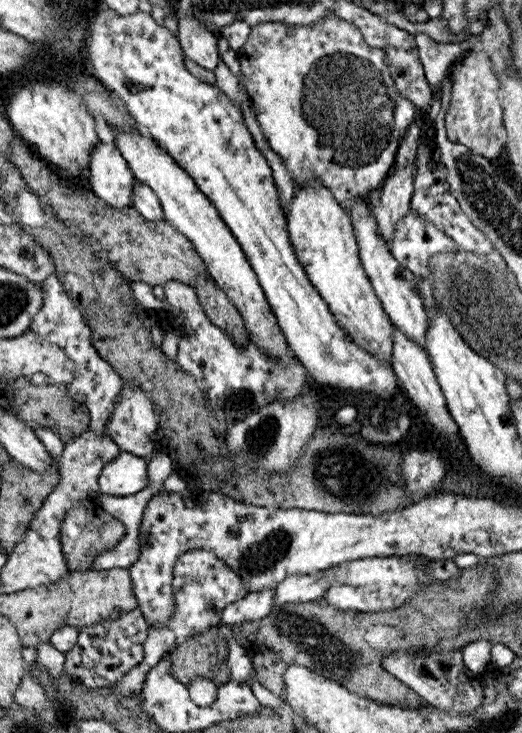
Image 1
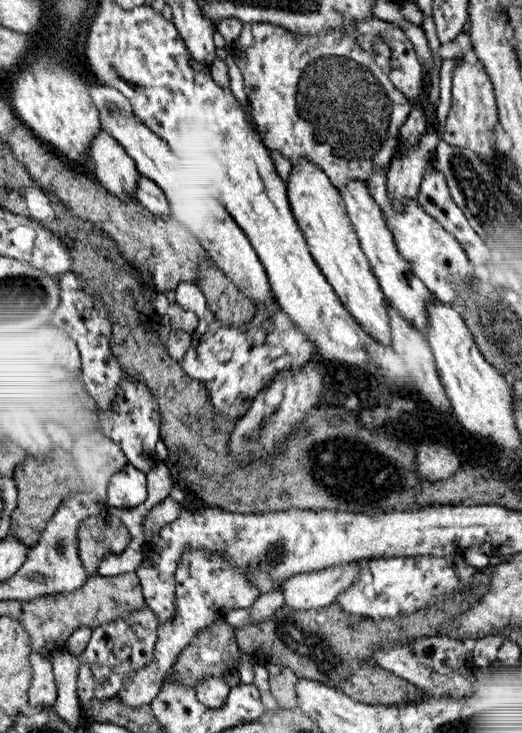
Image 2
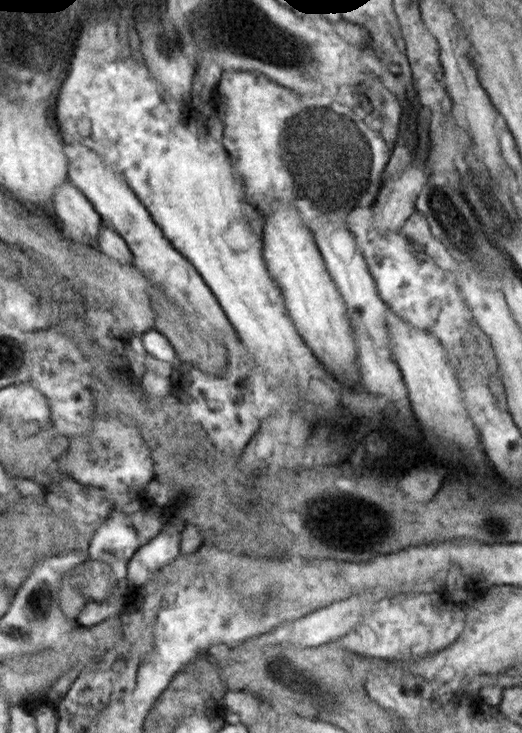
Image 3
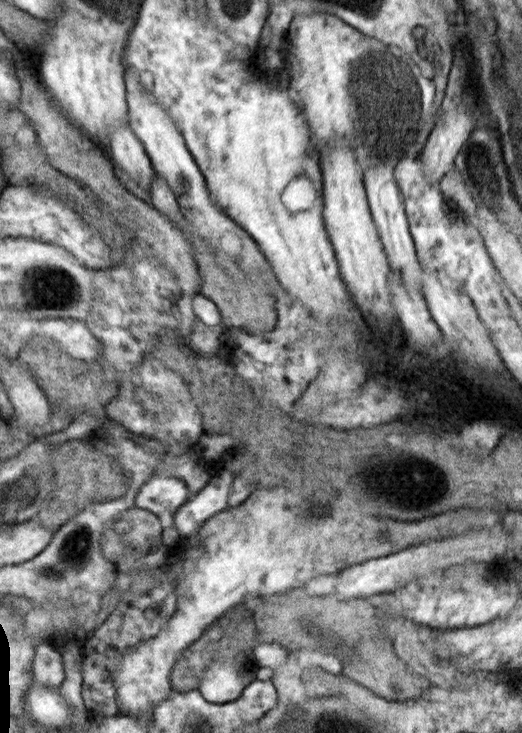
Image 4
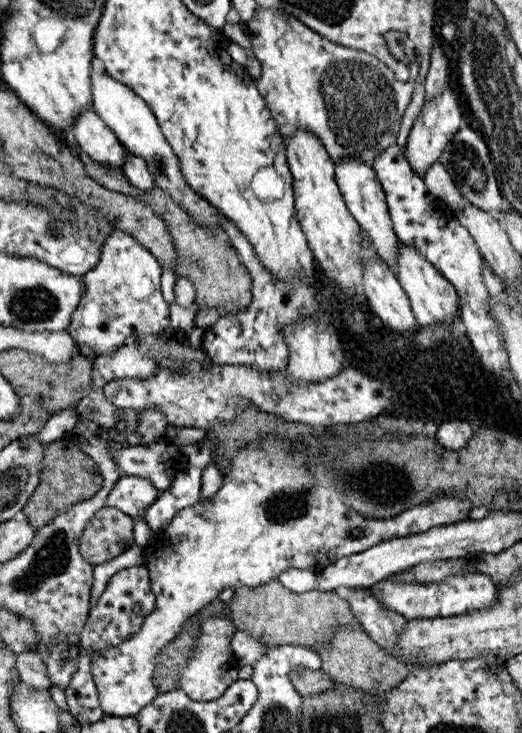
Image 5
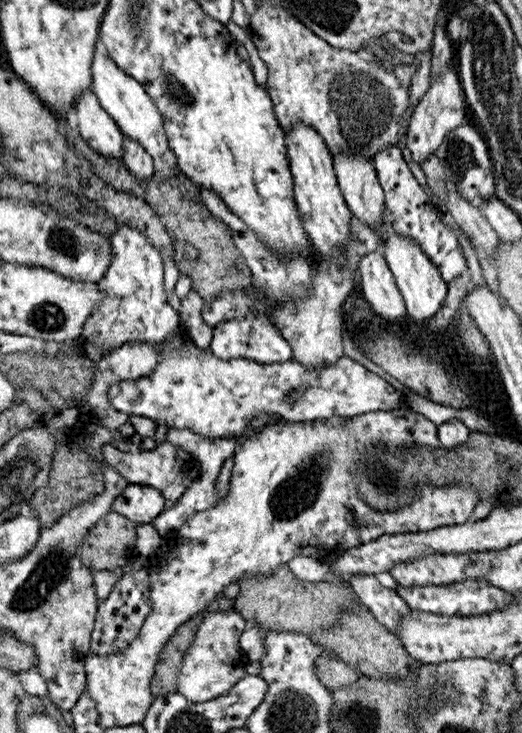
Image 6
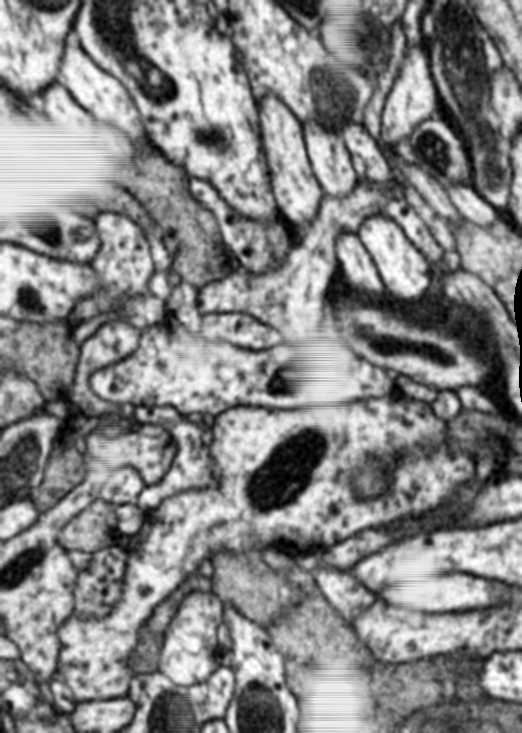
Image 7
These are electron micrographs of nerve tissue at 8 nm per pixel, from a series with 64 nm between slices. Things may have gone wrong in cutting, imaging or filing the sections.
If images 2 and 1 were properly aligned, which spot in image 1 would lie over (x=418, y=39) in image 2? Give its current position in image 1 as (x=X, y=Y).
(x=426, y=39)

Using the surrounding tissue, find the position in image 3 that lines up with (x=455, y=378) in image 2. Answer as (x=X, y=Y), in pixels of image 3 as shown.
(x=427, y=407)

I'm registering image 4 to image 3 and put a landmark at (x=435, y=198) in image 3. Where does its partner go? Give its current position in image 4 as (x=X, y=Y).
(x=473, y=154)

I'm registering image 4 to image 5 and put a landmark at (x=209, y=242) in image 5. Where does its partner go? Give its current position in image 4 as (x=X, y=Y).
(x=232, y=264)

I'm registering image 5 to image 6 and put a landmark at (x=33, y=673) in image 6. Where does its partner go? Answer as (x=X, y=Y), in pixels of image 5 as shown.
(x=29, y=656)

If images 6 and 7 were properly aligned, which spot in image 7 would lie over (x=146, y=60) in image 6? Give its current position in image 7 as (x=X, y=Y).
(x=121, y=55)

